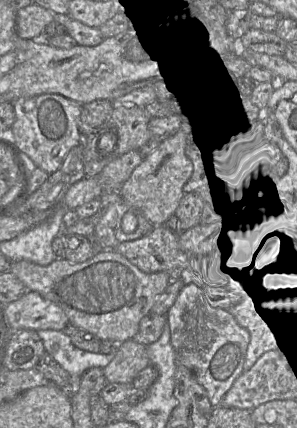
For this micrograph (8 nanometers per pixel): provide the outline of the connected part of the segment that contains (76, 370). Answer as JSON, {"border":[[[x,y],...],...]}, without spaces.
{"border":[[[38,330],[45,351],[71,374],[81,376],[92,367],[104,368],[114,358],[114,353],[89,352],[77,348],[71,339],[63,332],[57,330]]]}

